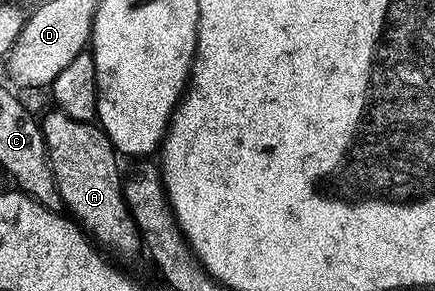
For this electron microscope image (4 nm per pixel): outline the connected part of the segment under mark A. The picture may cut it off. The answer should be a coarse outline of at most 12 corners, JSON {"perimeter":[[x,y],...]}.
{"perimeter":[[41,114],[69,216],[103,250],[136,256],[142,235],[101,125]]}

